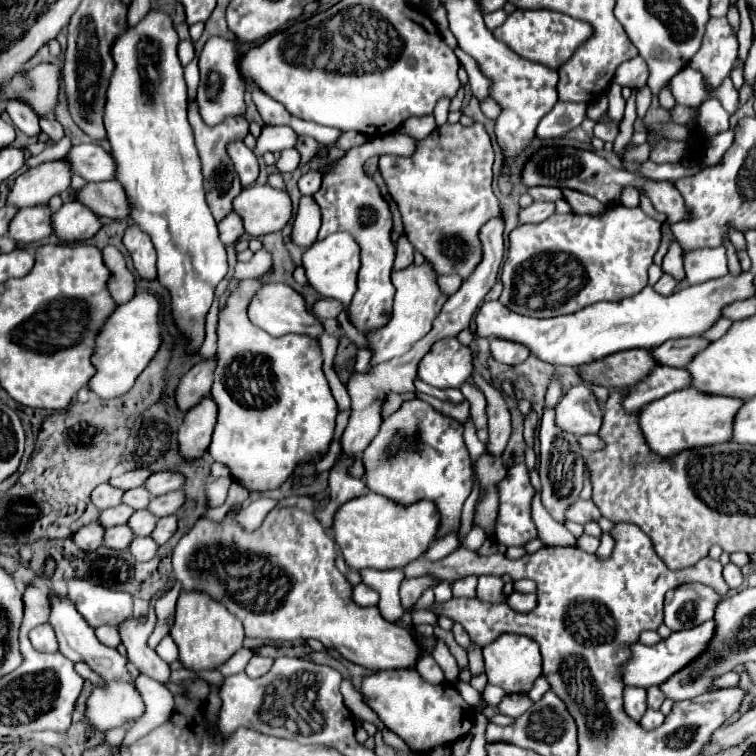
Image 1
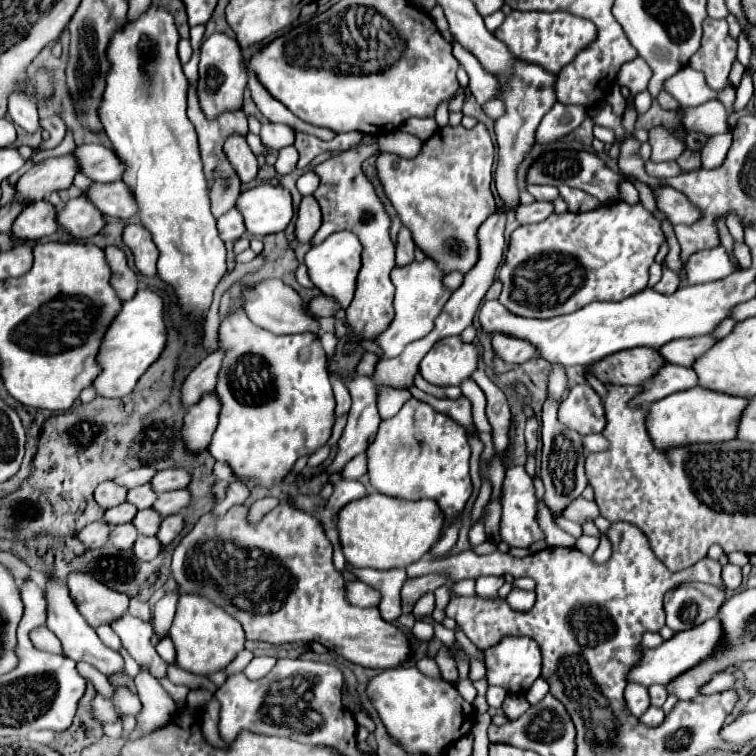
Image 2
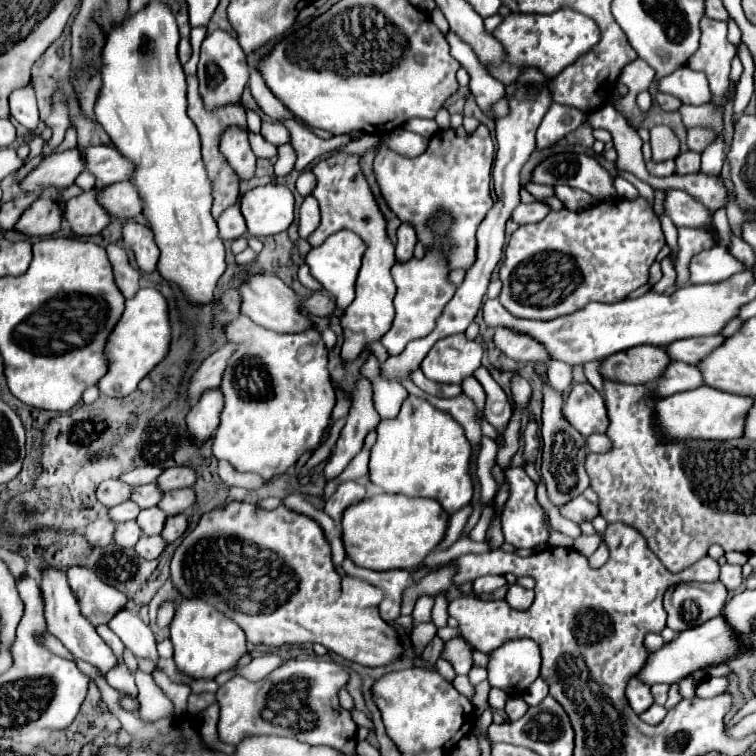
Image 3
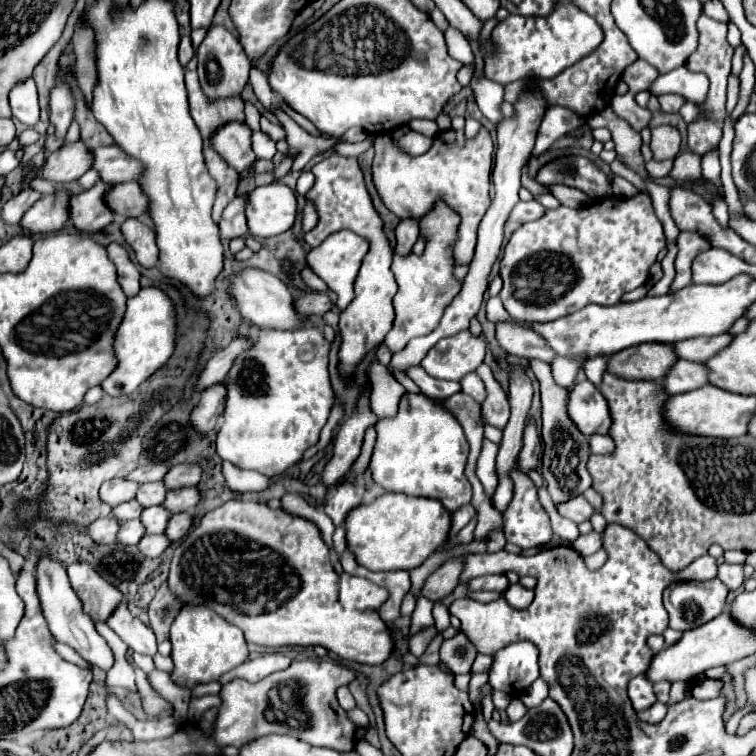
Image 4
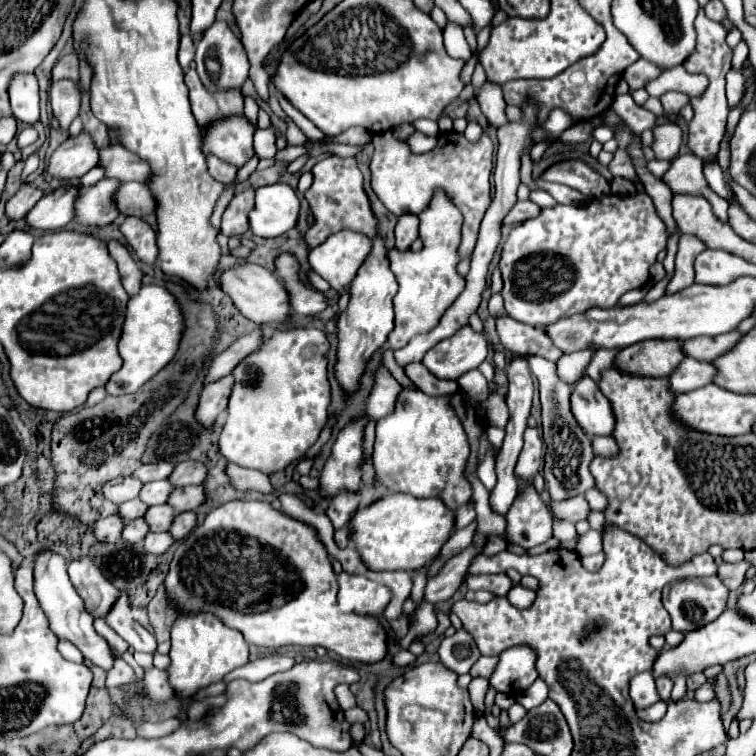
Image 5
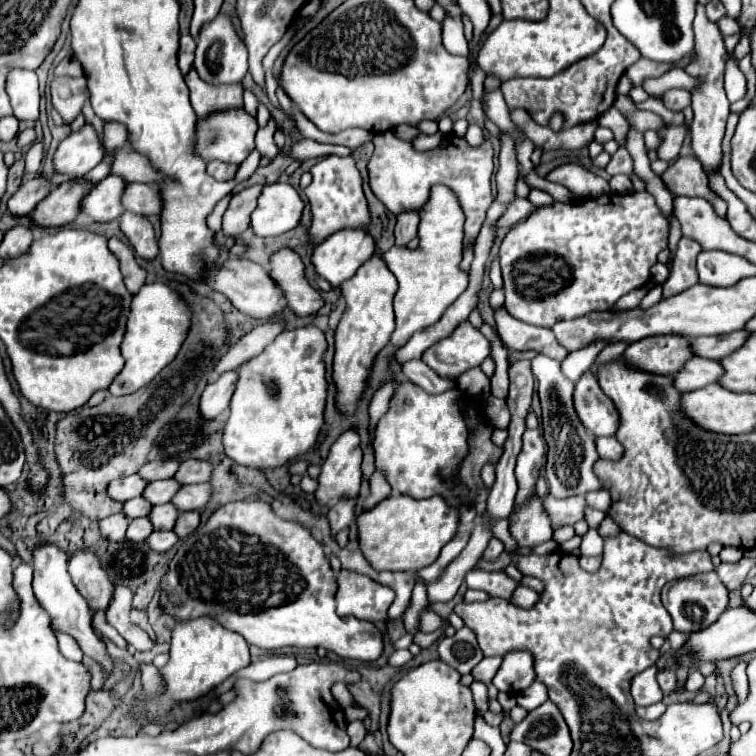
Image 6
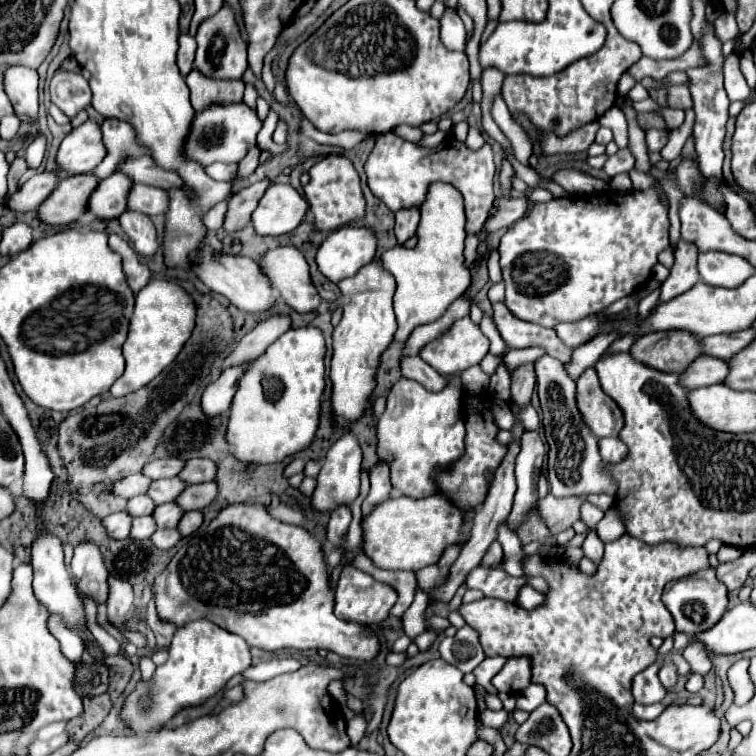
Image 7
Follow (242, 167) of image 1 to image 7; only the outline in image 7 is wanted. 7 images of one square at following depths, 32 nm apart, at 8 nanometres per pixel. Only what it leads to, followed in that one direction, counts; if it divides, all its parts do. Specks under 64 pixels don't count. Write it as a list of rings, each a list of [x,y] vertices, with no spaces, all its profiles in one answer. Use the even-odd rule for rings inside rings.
[[[212,104],[204,112],[196,114],[192,122],[192,132],[188,136],[188,156],[200,160],[200,164],[208,166],[212,162],[238,164],[250,148],[256,144],[256,134],[262,128],[256,112],[242,104]]]

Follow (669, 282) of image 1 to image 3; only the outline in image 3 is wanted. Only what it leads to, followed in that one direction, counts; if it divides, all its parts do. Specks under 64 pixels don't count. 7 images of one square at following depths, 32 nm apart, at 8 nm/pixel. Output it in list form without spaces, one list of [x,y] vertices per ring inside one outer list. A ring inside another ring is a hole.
[[[668,256],[660,262],[660,266],[662,266],[664,276],[656,286],[652,286],[652,290],[658,292],[658,294],[674,294],[674,290],[676,290],[676,270],[672,268],[672,262],[668,260]]]

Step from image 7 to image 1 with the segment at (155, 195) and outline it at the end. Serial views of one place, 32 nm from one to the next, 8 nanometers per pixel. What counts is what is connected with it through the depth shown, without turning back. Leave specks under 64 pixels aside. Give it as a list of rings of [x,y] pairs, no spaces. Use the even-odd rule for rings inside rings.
[[[116,180],[88,182],[74,194],[80,204],[86,204],[100,218],[126,218],[128,204],[124,190]]]

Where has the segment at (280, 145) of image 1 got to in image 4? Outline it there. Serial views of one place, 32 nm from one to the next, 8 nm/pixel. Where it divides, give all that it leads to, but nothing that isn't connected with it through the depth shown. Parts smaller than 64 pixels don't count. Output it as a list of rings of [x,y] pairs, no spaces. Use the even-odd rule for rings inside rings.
[[[262,116],[260,124],[262,124],[264,134],[268,134],[268,136],[270,136],[270,140],[274,140],[274,142],[286,140],[286,130],[284,130],[280,124],[272,124],[272,122],[270,122],[266,116]]]

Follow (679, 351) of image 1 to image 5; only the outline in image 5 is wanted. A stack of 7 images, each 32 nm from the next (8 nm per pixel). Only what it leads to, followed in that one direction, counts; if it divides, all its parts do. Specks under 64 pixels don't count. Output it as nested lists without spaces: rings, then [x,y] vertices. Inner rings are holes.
[[[728,332],[728,334],[720,334],[720,336],[698,336],[692,340],[684,340],[680,344],[680,350],[686,358],[694,358],[700,362],[710,362],[716,356],[724,354],[736,340],[740,338],[740,332]]]

